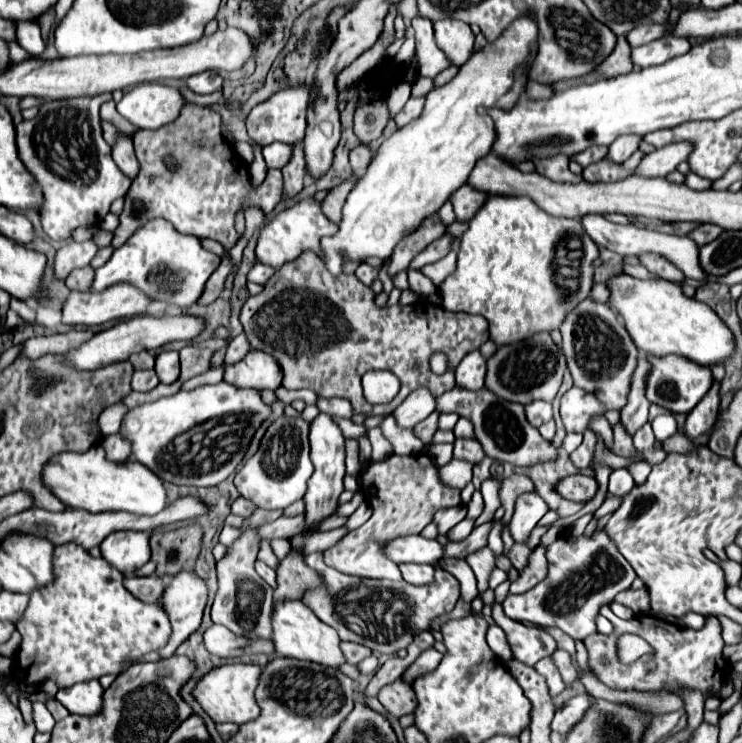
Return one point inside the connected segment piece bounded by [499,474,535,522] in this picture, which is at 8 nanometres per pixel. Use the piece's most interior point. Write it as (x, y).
(518, 484)

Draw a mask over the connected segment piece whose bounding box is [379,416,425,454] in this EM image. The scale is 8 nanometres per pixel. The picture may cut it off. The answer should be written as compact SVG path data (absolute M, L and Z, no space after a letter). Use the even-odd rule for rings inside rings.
M387 416L381 424L379 424L383 436L391 442L393 450L397 454L413 454L413 452L421 452L423 450L423 442L413 434L413 430L399 430L399 426L395 426L395 420L391 416Z

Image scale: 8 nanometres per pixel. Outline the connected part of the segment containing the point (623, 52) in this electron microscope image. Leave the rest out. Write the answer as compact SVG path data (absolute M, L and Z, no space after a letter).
M619 36L617 46L613 50L613 54L597 68L597 72L603 74L603 78L615 78L621 74L627 74L633 70L633 62L631 62L631 46L625 40L625 36Z

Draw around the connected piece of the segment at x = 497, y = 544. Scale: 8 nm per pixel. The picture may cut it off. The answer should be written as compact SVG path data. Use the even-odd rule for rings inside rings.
M495 522L495 530L489 534L489 544L487 544L495 554L503 554L503 540L501 540L501 522Z

